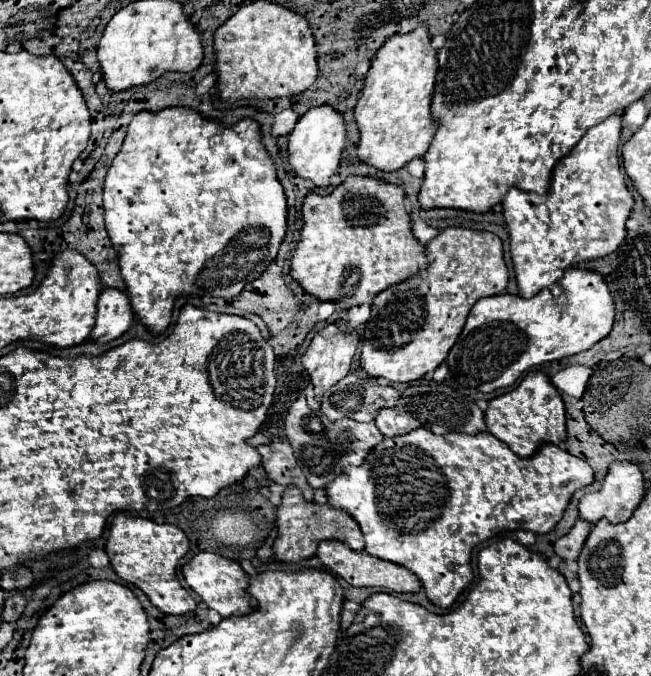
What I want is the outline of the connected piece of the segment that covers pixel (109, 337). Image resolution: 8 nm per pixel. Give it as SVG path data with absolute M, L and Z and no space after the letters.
M102 289L90 339L98 345L114 341L132 325L132 321L134 315L130 311L130 299L126 297L126 293L118 289Z

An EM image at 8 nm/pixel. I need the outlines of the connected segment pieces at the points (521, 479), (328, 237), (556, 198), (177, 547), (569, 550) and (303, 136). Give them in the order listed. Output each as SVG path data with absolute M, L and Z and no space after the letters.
M414 429L414 431L410 431L410 433L402 435L402 437L384 439L380 445L376 445L376 447L368 453L366 461L364 461L360 467L344 469L344 471L326 487L326 495L328 495L330 507L342 509L342 511L350 513L350 517L354 517L354 521L360 525L362 535L364 535L364 543L366 543L366 545L364 545L364 551L366 551L366 553L370 553L372 557L390 561L390 563L398 563L398 565L406 567L408 571L412 571L412 573L420 579L420 583L422 583L422 587L424 587L428 599L430 599L434 605L438 605L438 607L442 607L442 609L448 609L448 607L458 599L458 595L466 589L466 585L474 579L470 561L472 561L472 549L474 549L478 543L482 543L482 541L486 541L486 539L498 535L500 531L518 531L518 529L524 529L524 531L532 531L532 533L538 533L538 535L550 533L550 531L558 525L558 521L562 519L562 515L564 515L564 511L566 511L566 507L568 507L568 503L570 503L574 491L578 491L578 489L582 489L582 487L590 485L592 481L594 481L594 473L592 473L590 465L588 465L586 461L582 461L582 459L570 455L568 451L560 449L558 445L544 445L544 447L538 449L538 453L536 453L534 457L530 457L530 459L520 459L508 445L504 445L500 439L496 439L496 437L490 435L490 433L478 433L478 435L466 435L466 433L434 435L434 433L428 431L428 429Z
M348 177L330 195L306 195L304 225L292 253L290 277L300 283L304 293L350 309L372 303L382 289L418 275L426 269L426 255L412 235L404 201L402 187L370 177Z
M612 115L586 131L580 143L554 167L546 195L510 189L502 207L510 235L510 257L520 297L534 297L562 279L564 271L582 261L614 253L626 237L624 223L634 199L618 159L622 115Z
M118 513L110 525L110 533L104 545L104 551L110 557L110 565L126 583L142 589L156 609L164 615L186 615L196 609L196 601L192 595L182 589L176 567L178 561L188 553L190 541L182 529L168 523L154 523L150 519Z
M578 519L576 525L570 529L570 533L556 541L556 545L554 545L556 555L560 559L566 559L566 561L576 561L578 553L582 551L582 545L584 545L584 541L586 541L586 537L590 533L590 529L592 527L586 521Z
M330 105L310 109L298 119L296 127L292 129L292 133L288 137L290 169L294 171L294 175L314 183L316 189L326 189L330 185L330 177L338 169L344 145L346 145L346 131L344 131L342 115Z

